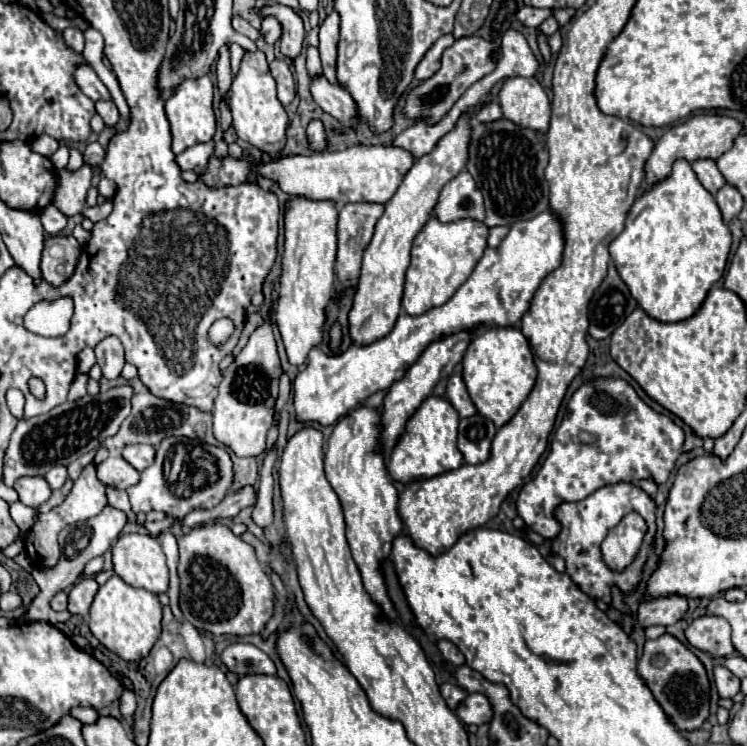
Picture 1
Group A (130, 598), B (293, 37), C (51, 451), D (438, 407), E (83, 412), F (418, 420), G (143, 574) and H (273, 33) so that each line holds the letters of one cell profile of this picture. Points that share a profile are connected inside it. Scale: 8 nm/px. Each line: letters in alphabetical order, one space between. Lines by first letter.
A
B
C E
D F
G
H

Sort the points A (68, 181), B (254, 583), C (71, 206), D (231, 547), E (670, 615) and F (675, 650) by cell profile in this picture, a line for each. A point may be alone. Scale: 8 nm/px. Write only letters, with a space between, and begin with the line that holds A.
A C
B D
E
F

